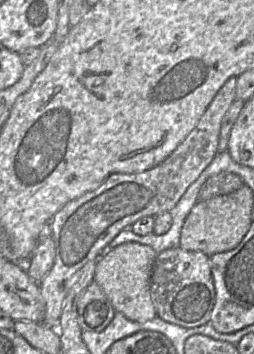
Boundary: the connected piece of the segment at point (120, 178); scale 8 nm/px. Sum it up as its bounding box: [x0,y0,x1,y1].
[39,77,236,329]

